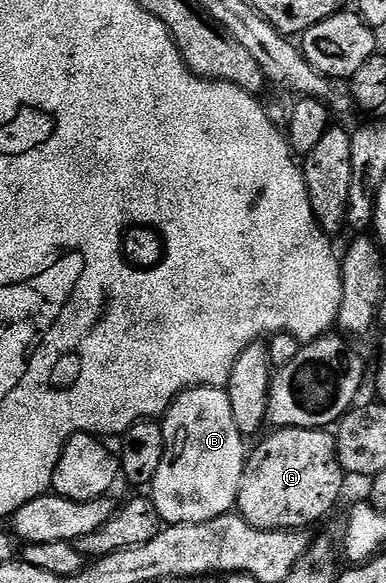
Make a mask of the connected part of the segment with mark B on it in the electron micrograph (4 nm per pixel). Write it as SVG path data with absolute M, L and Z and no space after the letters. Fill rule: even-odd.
M191 387L162 416L165 457L149 484L149 497L164 524L200 523L228 514L239 502L249 443L237 429L233 405L221 387Z

